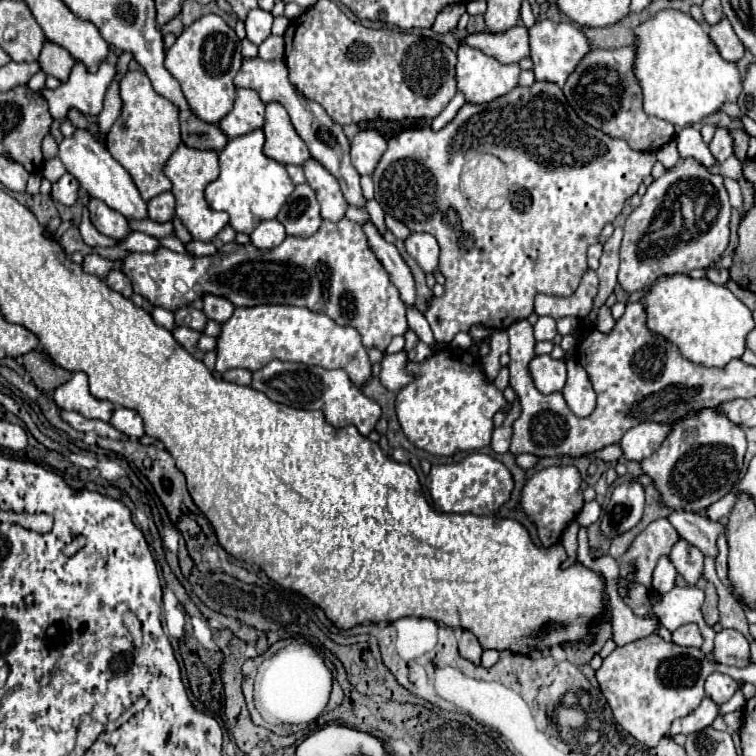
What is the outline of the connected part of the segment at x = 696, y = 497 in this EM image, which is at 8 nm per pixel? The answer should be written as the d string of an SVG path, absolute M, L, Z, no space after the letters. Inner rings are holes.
M712 407L672 425L660 449L640 461L640 465L652 479L664 507L698 513L730 493L742 469L744 451L746 435L742 427L728 421L724 413L716 413L716 407Z

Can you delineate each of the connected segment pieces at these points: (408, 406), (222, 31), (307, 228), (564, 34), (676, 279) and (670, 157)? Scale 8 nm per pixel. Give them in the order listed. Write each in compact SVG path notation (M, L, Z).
M442 349L422 363L408 363L416 379L396 397L396 413L404 435L432 455L454 455L490 445L492 417L506 405L504 395L486 381L482 363L466 349Z
M214 13L204 15L190 27L186 27L176 43L166 51L164 61L164 67L180 83L192 113L206 123L218 123L232 109L236 97L236 87L232 81L240 71L240 65L240 41L234 29L220 15Z
M308 183L296 185L276 219L284 225L286 235L292 237L312 237L318 231L322 223L320 205Z
M538 19L536 25L528 31L530 31L530 51L532 51L536 79L550 81L550 83L556 83L562 87L566 83L566 79L570 77L570 73L576 69L576 65L582 61L582 57L590 51L584 33L570 21L552 23L548 19Z
M686 273L658 277L642 297L646 325L680 347L682 355L698 365L724 367L730 359L742 357L746 335L754 329L752 311L726 287L708 279L692 279Z
M672 139L668 145L660 147L660 149L656 151L656 157L658 157L658 161L660 161L660 163L662 163L666 169L674 167L674 165L678 163L678 159L680 159L678 149L676 149L676 139Z

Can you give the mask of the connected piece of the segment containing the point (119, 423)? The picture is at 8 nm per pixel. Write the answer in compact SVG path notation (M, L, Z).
M118 407L114 413L112 413L112 419L110 423L122 431L124 435L128 435L130 439L140 439L144 435L144 425L142 425L142 417L132 411L132 409L126 409L126 407Z

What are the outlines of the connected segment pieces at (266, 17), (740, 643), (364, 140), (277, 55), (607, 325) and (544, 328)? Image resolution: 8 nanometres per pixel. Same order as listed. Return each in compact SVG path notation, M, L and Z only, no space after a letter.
M252 9L246 19L246 37L254 43L260 45L268 35L272 27L272 13L264 13L264 9Z
M722 629L714 639L714 661L734 667L748 667L750 661L750 643L736 629Z
M376 129L358 131L352 139L352 165L360 175L372 175L384 149L386 139Z
M270 35L262 45L260 45L260 57L264 61L274 61L284 57L284 39Z
M602 305L602 307L598 309L596 329L598 329L598 331L608 333L612 327L614 327L614 317L612 317L612 313L610 313L610 307L608 307L608 305Z
M540 317L538 323L534 325L534 337L536 341L552 341L556 335L556 319L554 317Z

